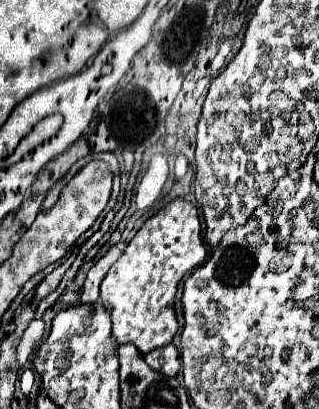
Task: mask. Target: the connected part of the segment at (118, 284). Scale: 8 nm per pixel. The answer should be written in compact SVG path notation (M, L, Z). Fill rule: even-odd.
M178 197L144 221L100 285L102 305L112 313L114 339L120 345L134 343L142 355L172 343L178 331L174 313L178 283L188 271L200 267L204 261L206 247L202 241L202 225L198 209L190 201Z

